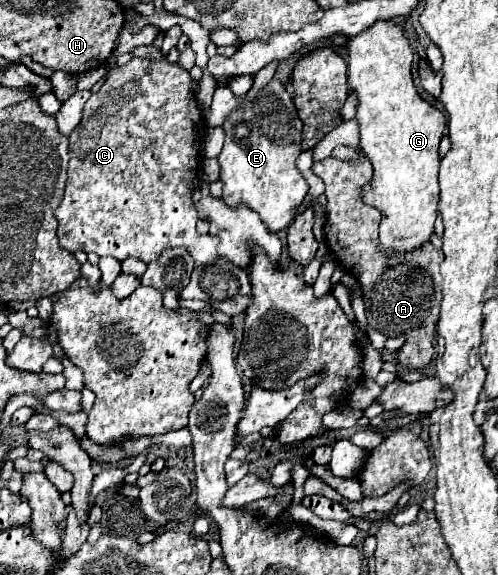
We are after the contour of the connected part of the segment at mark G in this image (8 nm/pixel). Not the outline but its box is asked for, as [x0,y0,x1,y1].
[347,20,447,252]

